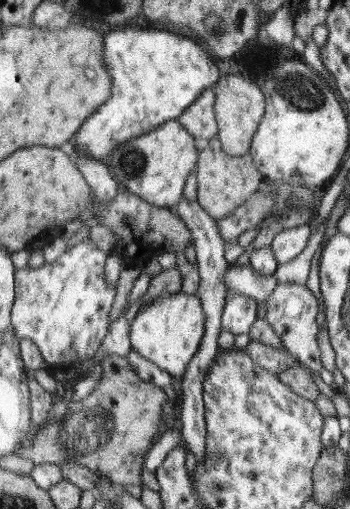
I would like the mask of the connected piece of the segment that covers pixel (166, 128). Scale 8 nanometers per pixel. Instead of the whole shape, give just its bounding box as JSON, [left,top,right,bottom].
[108,119,200,209]

